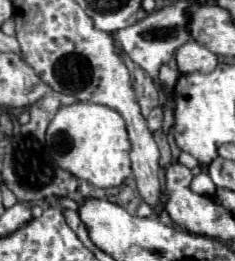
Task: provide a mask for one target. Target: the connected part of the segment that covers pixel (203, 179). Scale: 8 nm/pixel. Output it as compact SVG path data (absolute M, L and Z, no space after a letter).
M196 175L194 177L194 183L192 183L192 191L206 193L208 197L212 197L214 191L216 191L216 185L212 183L212 179L208 175Z

